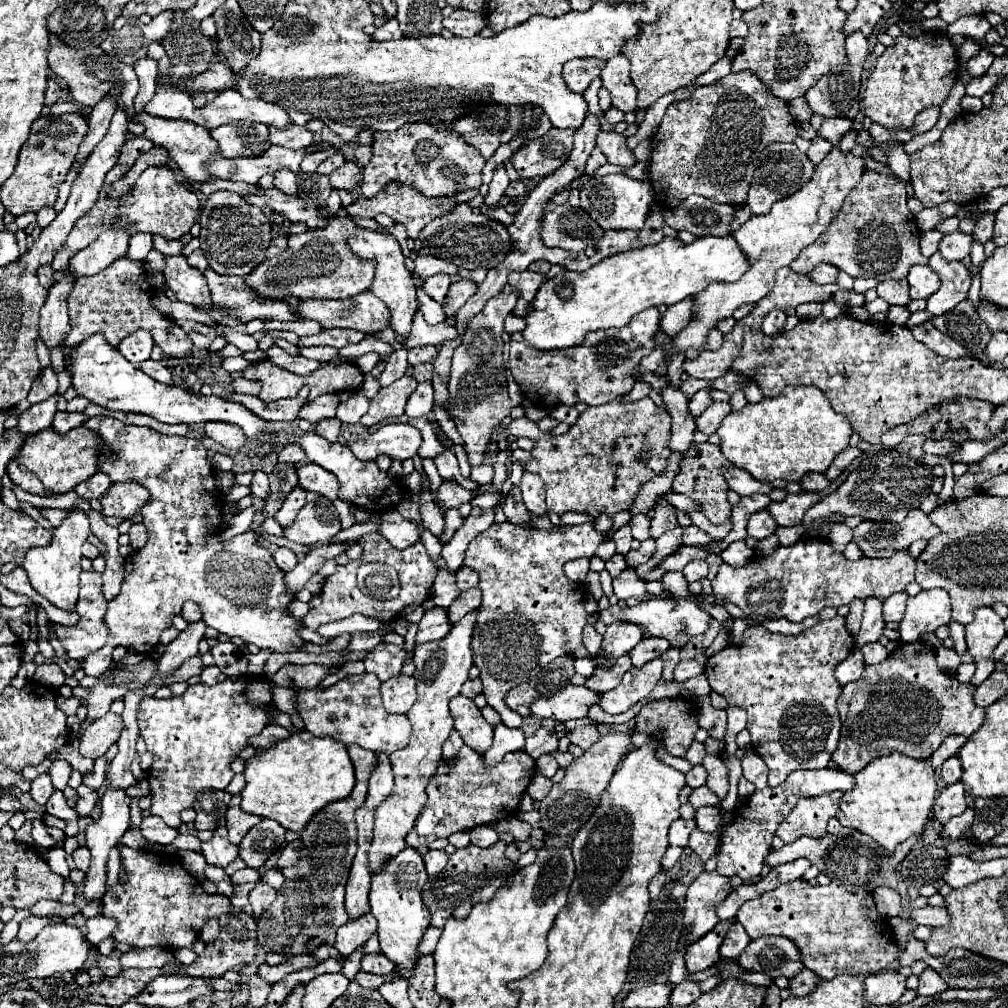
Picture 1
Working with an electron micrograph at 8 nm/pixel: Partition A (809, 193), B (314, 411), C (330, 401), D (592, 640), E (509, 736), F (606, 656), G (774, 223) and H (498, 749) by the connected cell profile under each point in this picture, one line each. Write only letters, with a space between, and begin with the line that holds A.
A G
B C
D
E H
F

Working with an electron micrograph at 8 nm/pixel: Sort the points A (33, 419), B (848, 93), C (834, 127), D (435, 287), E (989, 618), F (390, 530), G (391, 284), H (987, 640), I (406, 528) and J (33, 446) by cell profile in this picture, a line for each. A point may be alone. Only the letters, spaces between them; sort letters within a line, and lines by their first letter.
A
B
C
D
E H
F I
G
J

